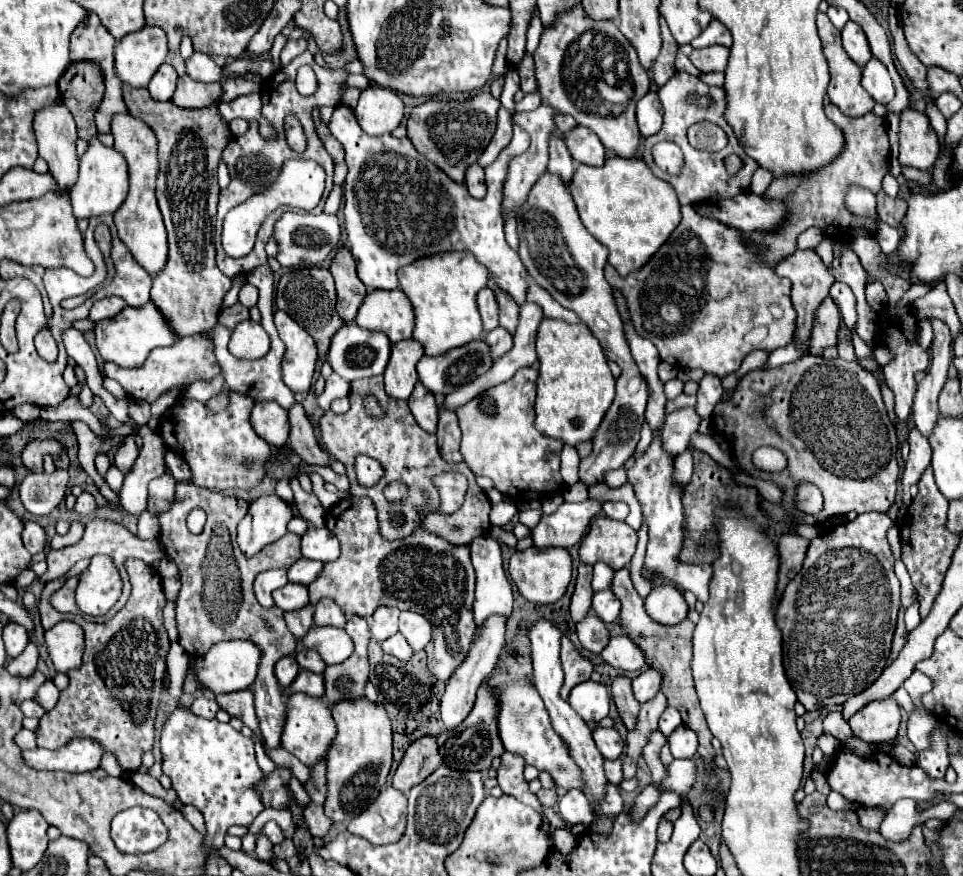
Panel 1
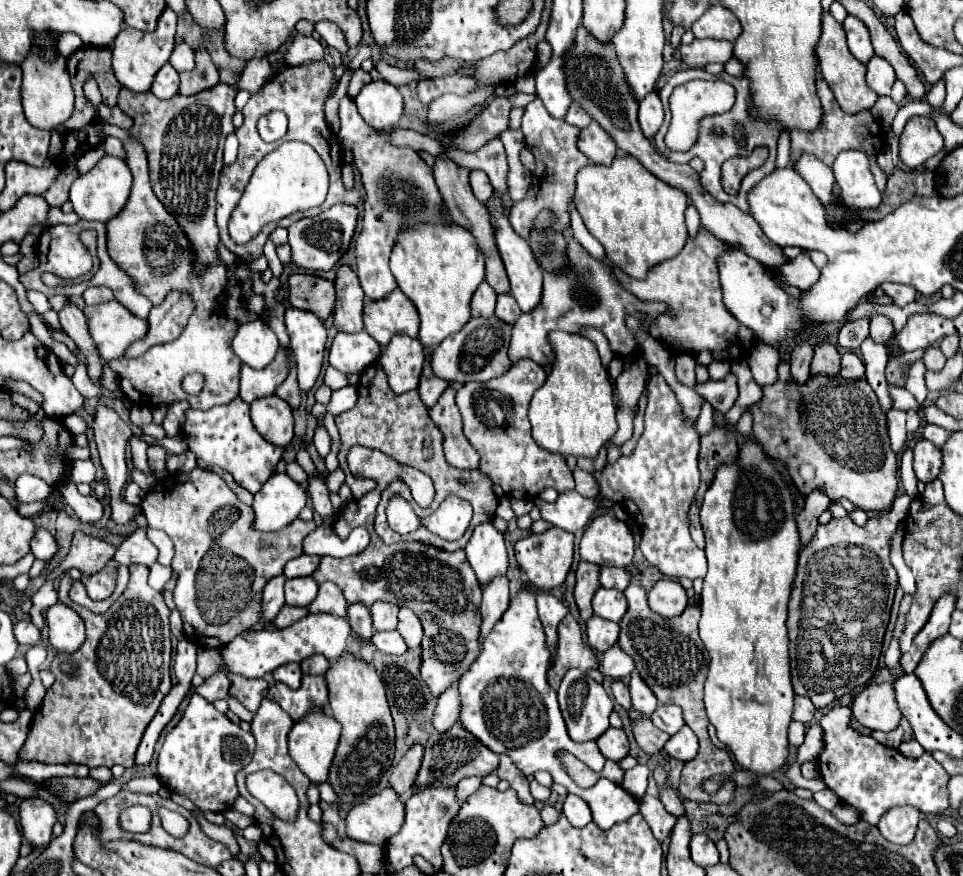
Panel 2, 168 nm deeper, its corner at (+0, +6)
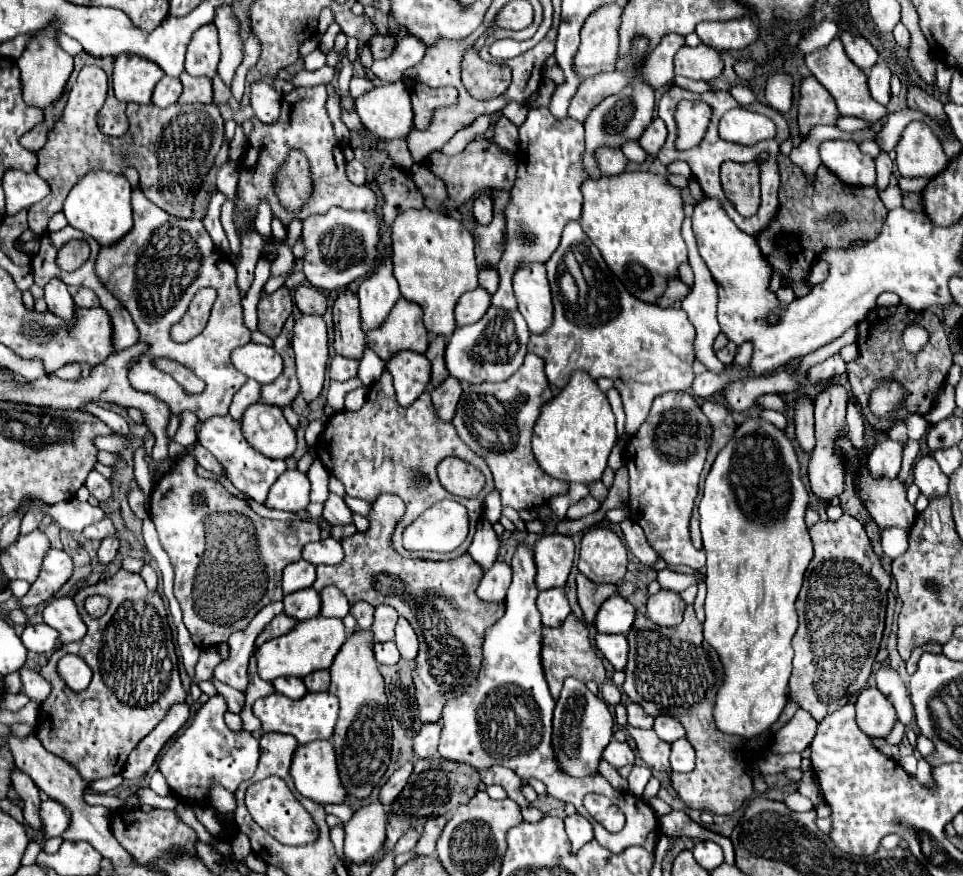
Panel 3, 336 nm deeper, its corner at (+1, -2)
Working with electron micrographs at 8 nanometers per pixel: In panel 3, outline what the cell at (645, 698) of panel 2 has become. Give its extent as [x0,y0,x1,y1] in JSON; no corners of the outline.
[628,702,654,728]

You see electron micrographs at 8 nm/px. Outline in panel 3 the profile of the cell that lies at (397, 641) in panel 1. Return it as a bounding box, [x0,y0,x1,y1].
[374,642,400,664]

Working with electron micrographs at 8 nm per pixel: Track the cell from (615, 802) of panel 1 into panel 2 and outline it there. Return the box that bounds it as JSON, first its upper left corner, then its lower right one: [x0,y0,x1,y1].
[457,584,639,830]

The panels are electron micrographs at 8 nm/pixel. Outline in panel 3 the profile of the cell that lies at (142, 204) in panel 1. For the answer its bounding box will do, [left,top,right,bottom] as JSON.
[96,186,252,420]

